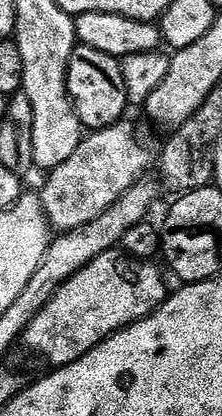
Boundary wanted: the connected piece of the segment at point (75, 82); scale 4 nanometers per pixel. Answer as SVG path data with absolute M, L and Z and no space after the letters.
M88 45L74 47L67 65L67 89L82 128L90 132L101 131L113 123L122 122L125 107L130 106L127 89L123 85L121 61Z

